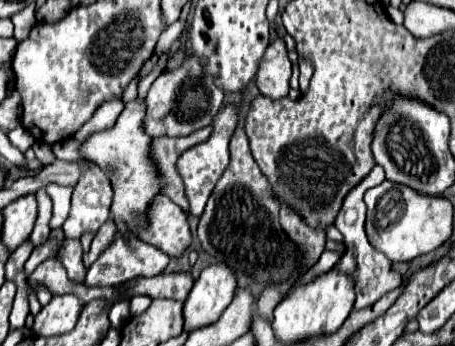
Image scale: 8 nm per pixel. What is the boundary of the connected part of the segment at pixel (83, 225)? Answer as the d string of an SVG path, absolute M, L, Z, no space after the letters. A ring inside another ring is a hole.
M89 162L77 186L73 188L71 214L63 224L65 238L79 238L85 230L97 230L105 220L109 220L113 188L105 172Z

